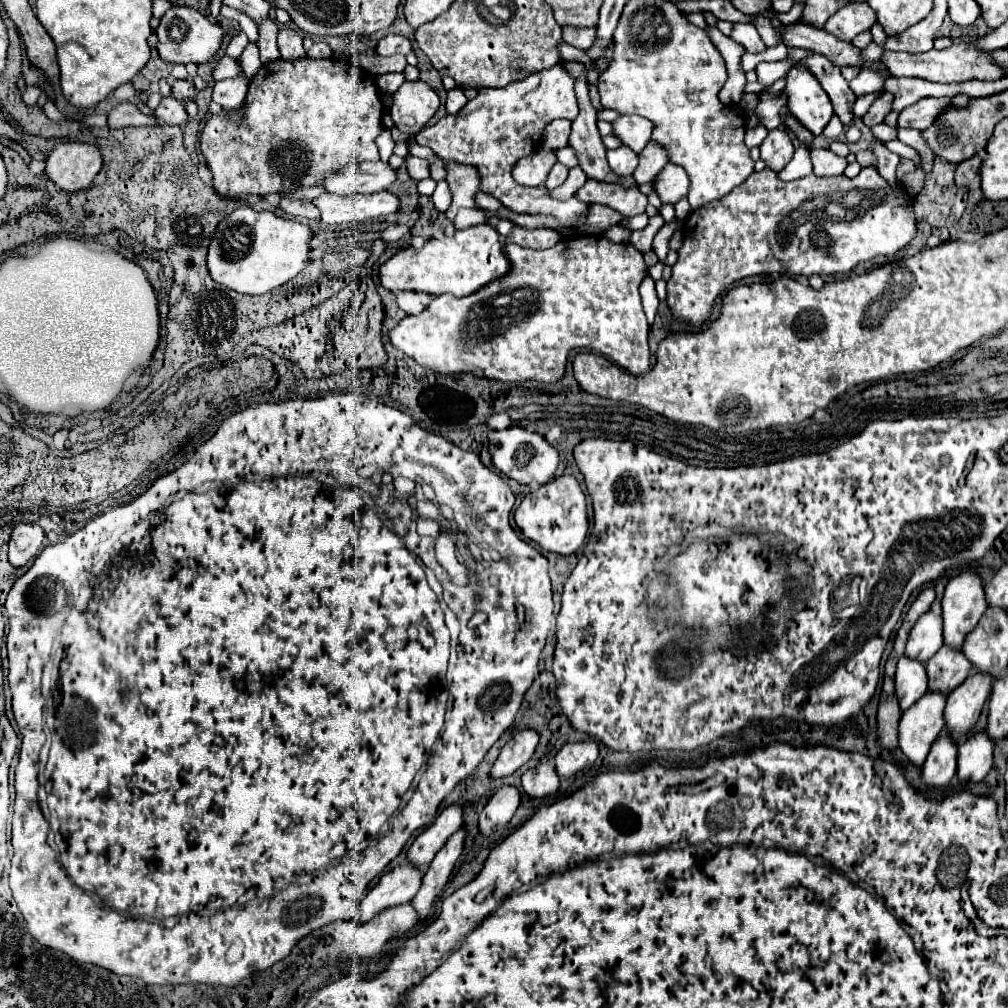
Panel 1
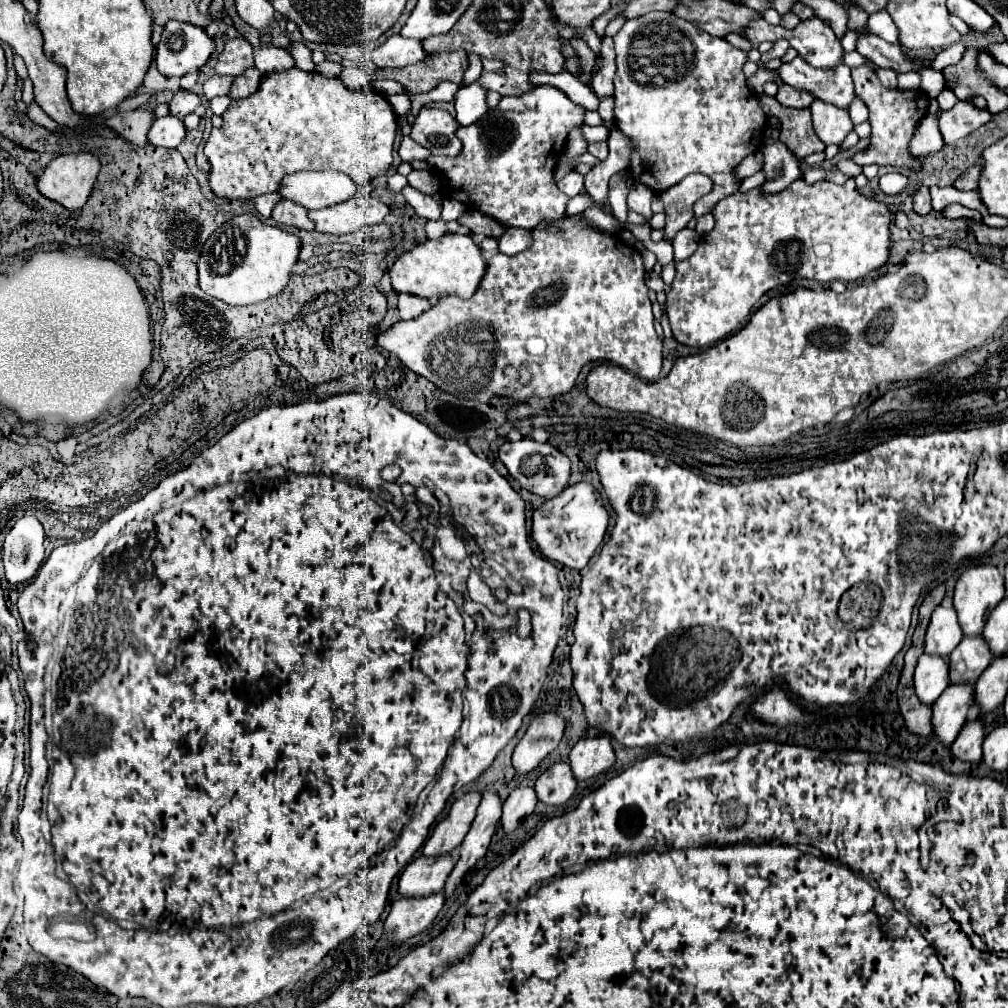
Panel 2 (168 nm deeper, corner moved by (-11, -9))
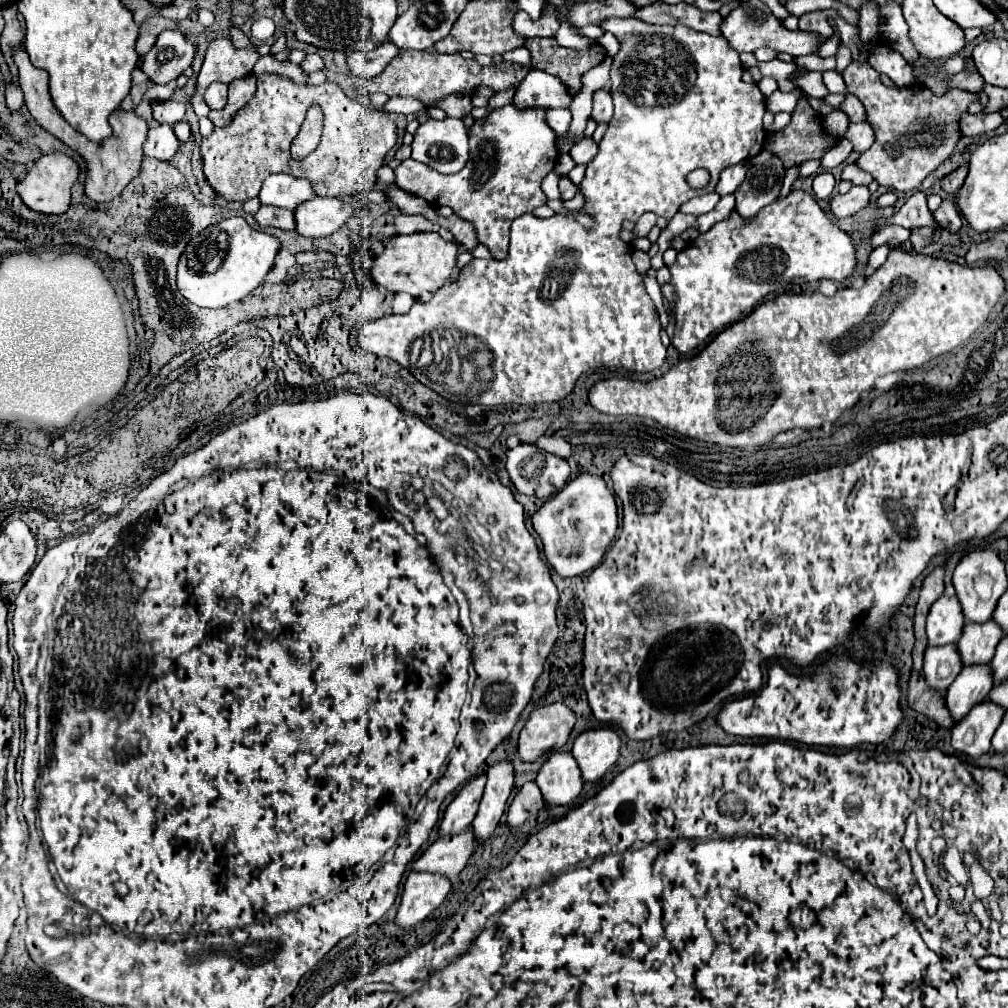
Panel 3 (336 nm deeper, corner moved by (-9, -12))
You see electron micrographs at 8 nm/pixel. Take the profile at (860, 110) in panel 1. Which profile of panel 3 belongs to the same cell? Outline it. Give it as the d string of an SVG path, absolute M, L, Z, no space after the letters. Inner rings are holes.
M860 122L860 124L850 124L846 134L844 134L856 152L866 152L872 144L874 144L874 130L870 128L868 122Z

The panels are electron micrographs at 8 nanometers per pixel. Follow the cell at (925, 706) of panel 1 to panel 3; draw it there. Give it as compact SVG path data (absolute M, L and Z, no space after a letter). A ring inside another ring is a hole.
M964 666L958 678L950 684L946 692L948 710L952 710L954 722L964 718L964 714L970 712L972 706L976 706L980 700L988 696L992 690L992 668L986 666Z

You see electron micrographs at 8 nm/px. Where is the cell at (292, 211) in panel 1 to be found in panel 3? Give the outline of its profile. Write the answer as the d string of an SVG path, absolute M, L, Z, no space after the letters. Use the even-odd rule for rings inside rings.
M260 206L260 210L254 214L254 220L266 228L266 226L274 226L274 228L282 228L282 230L294 230L294 214L290 210L284 208L276 208L276 206Z

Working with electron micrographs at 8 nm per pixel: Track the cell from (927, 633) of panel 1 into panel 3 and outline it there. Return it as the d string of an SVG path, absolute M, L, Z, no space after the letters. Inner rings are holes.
M940 596L930 612L928 612L928 644L930 646L944 646L956 644L960 640L964 628L964 614L960 610L960 602L956 596Z

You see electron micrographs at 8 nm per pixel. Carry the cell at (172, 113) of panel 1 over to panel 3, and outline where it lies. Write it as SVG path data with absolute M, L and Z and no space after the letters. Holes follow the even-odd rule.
M152 124L148 140L144 144L144 156L156 158L160 162L170 162L178 150L180 142L168 124Z

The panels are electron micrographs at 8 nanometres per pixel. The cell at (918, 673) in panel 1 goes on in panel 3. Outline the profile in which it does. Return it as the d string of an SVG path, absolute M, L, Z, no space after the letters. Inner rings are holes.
M956 644L926 648L924 676L928 686L936 690L946 690L960 674L962 666L964 664L960 662L960 654L956 654Z

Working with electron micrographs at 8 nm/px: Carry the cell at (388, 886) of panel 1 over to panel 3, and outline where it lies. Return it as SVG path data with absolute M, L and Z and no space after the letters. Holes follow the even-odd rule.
M466 830L464 834L452 834L448 838L438 838L420 854L420 858L414 860L412 866L420 872L434 872L456 878L474 852L474 846L476 836L472 830Z

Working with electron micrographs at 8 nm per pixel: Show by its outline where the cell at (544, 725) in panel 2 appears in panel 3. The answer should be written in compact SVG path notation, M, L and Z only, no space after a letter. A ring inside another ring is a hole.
M562 702L536 708L520 732L518 754L524 762L534 762L542 754L560 750L576 724L576 714Z

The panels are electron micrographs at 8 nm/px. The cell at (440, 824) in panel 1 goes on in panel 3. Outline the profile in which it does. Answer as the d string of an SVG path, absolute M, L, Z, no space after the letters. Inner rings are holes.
M480 774L462 786L458 796L450 802L450 806L444 812L444 818L440 822L440 836L458 834L470 828L484 792L484 784L486 774Z

